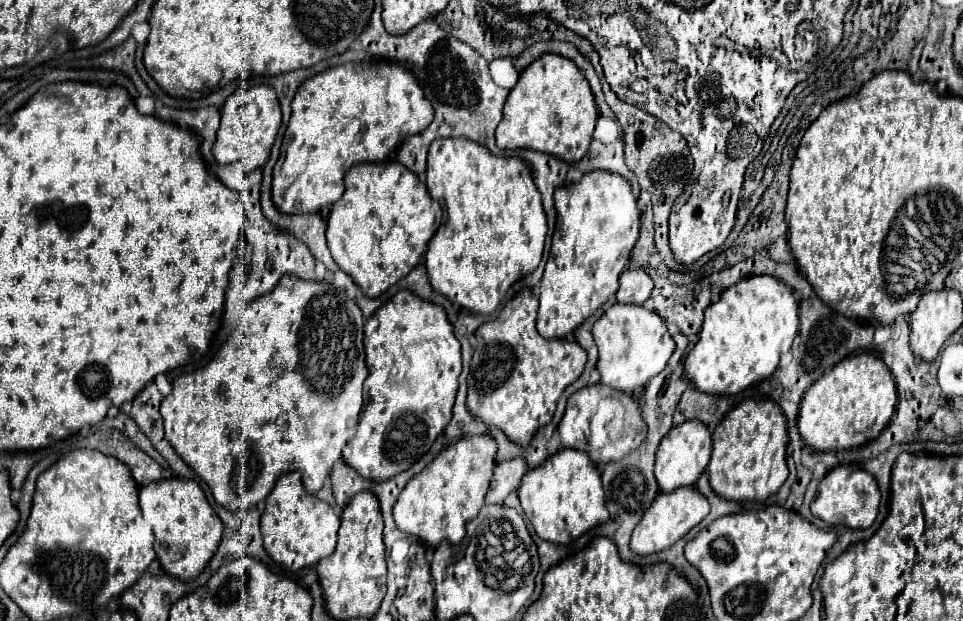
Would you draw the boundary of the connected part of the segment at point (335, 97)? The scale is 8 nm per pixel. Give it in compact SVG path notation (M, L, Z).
M387 60L347 62L305 80L293 98L291 110L293 114L285 130L281 156L273 168L271 186L273 202L283 214L307 214L331 208L345 190L343 176L351 166L359 162L383 162L403 142L403 138L419 134L433 118L433 106L425 98L423 90L419 90L415 76L403 64Z

